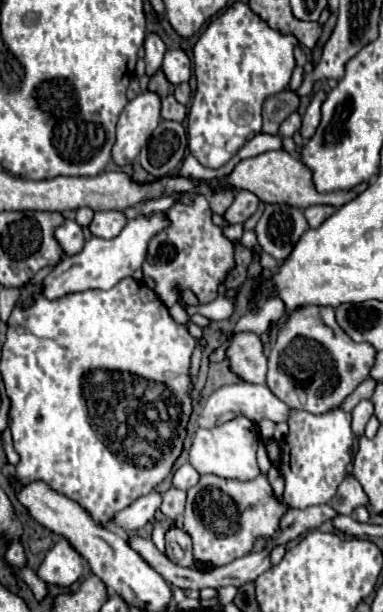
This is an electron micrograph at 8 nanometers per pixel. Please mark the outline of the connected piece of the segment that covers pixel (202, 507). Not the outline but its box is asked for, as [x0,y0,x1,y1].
[184,474,290,566]

